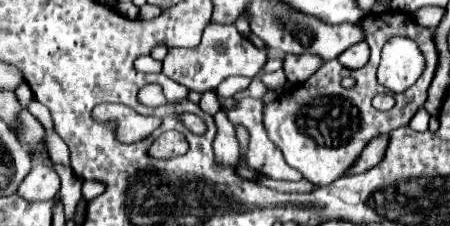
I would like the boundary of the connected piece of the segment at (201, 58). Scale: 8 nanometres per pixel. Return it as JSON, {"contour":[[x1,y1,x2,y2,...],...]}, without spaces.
{"contour":[[208,23,198,47,194,47,194,49,176,47,176,49,168,51,162,73,166,77,170,77,172,81,188,87,190,91,204,93,204,91,216,89,224,79,234,77,234,75,254,77,256,73,260,73,264,63,266,63,266,49,254,47,244,35,240,35,236,31,234,25]]}

